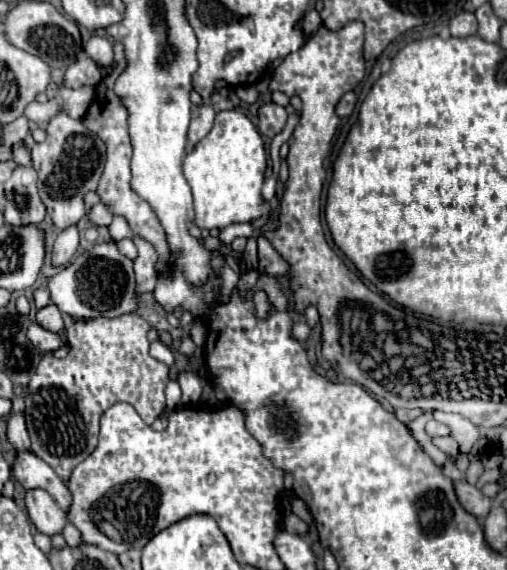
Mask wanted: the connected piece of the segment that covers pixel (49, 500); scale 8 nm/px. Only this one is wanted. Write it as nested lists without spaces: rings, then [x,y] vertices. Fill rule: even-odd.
[[[43,489],[27,491],[25,505],[27,505],[27,513],[39,533],[45,533],[49,537],[63,533],[63,527],[67,525],[67,515],[47,491],[43,491]]]

